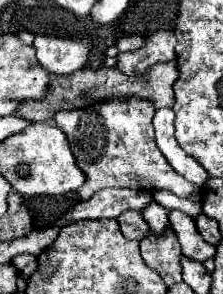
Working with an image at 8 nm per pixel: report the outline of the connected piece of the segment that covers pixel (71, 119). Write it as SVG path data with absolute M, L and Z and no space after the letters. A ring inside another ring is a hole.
M107 100L107 102L99 102L97 106L89 106L83 110L63 110L55 114L55 126L59 130L65 132L69 144L71 144L71 152L77 160L77 166L87 174L87 180L83 184L83 188L79 188L79 196L81 200L89 200L95 192L103 190L103 188L135 188L135 190L147 190L147 192L155 192L155 190L169 190L181 198L191 196L195 192L199 192L199 188L195 188L195 184L183 180L183 176L179 176L169 162L165 160L165 156L161 154L161 150L155 144L155 134L153 134L153 114L155 108L149 100Z

